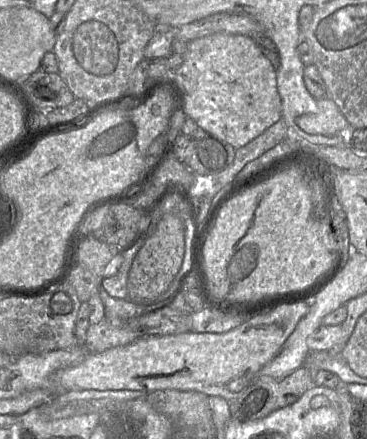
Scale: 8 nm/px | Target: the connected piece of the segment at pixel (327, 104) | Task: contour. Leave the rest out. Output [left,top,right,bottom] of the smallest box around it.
[297,98,351,134]

